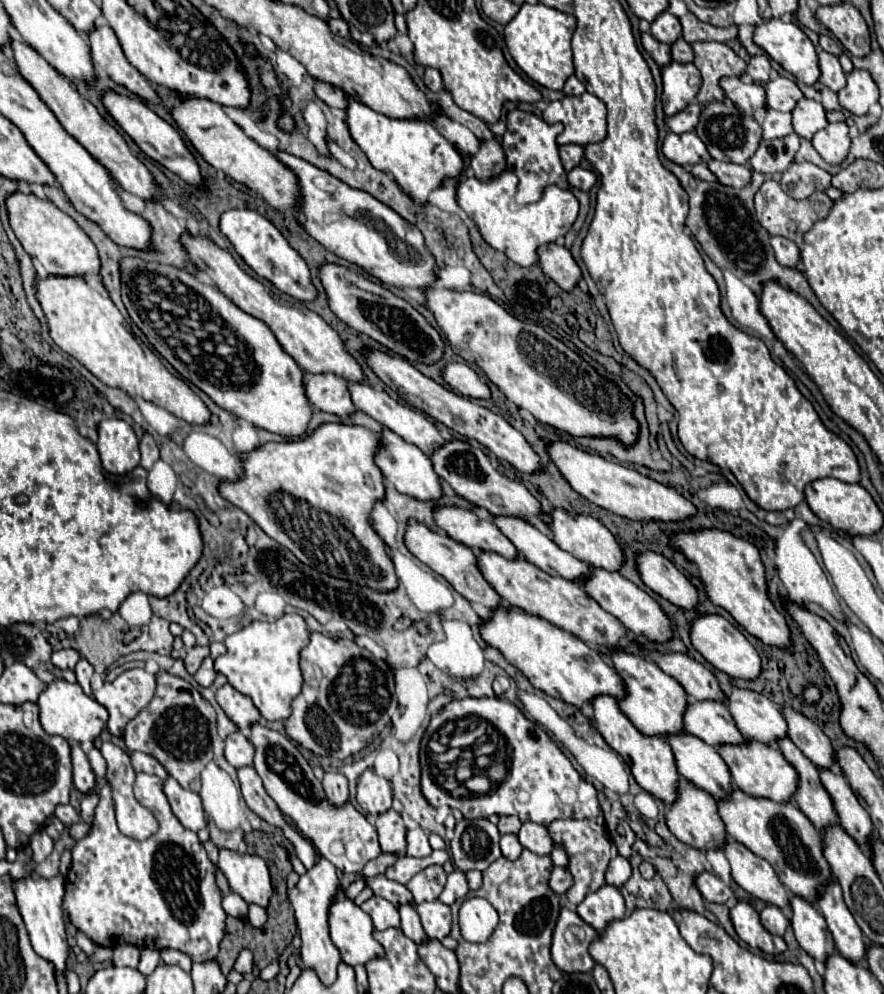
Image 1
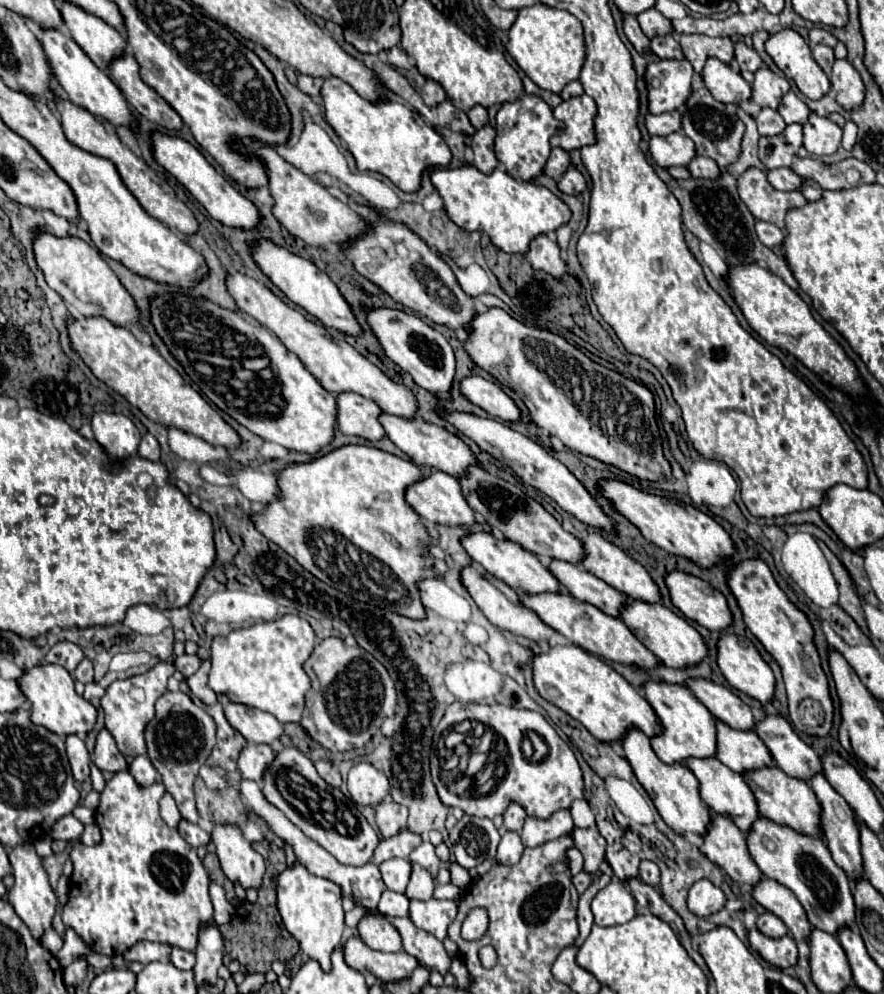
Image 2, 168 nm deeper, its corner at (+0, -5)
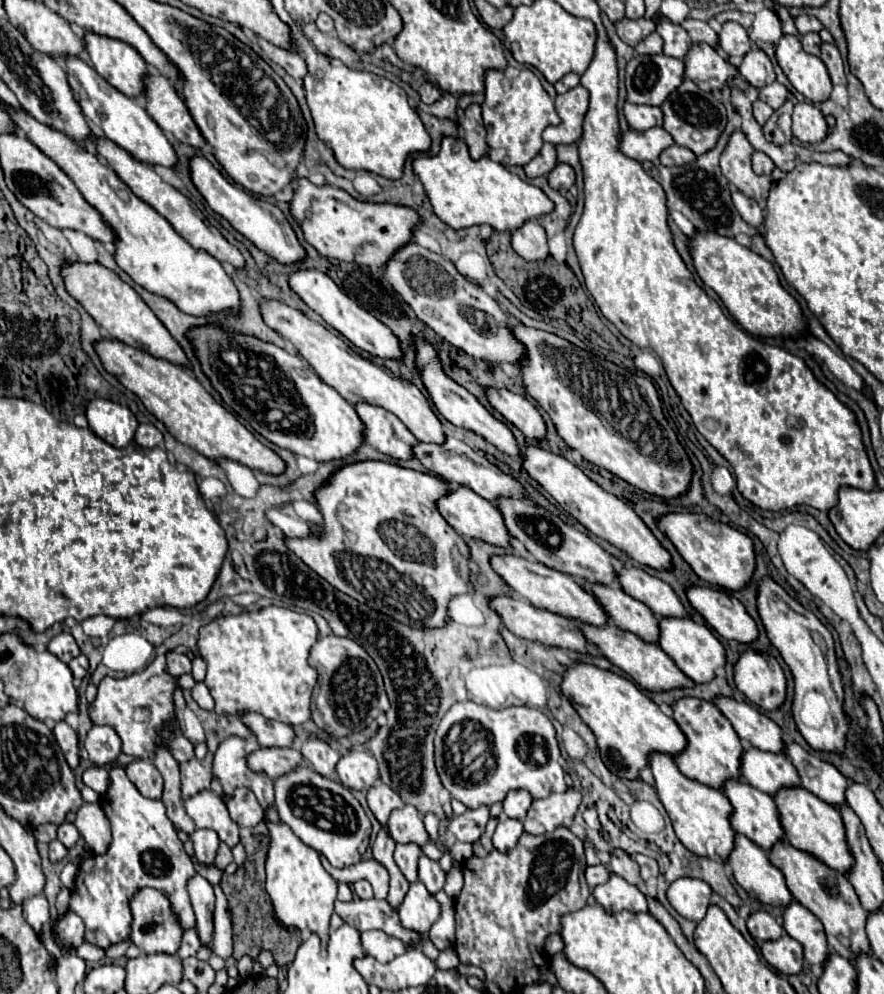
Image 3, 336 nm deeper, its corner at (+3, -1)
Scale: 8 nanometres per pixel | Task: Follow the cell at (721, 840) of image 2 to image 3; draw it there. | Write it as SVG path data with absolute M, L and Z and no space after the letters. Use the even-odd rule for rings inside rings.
M736 834L736 846L728 862L734 868L736 882L752 898L758 898L764 904L776 904L780 908L786 908L794 902L782 870L770 862L768 852L758 844Z

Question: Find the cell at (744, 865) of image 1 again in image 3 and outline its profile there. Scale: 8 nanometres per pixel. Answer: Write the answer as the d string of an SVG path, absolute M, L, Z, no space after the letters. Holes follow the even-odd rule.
M798 902L784 908L784 930L804 946L806 962L820 968L824 966L830 956L830 946L822 922L808 908Z

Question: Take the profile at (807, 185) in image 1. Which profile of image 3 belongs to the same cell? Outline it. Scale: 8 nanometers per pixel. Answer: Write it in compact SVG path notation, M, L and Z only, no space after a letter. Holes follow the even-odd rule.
M754 152L752 154L752 170L756 174L770 174L774 170L774 162L770 162L770 158L762 152Z

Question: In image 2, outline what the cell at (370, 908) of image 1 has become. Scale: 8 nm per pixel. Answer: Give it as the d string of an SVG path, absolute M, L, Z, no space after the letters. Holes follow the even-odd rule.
M373 912L363 914L357 928L359 928L363 942L375 950L381 950L381 952L403 950L397 928L383 914L373 914Z

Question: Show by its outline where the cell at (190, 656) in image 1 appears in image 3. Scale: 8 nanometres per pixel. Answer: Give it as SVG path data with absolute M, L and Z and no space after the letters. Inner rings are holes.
M168 652L166 654L166 670L170 676L180 676L180 674L190 674L192 664L188 656L178 654L178 652Z

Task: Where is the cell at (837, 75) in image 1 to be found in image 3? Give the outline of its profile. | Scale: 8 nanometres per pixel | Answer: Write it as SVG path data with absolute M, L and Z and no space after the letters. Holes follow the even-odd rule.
M816 32L804 34L804 36L800 38L800 42L802 42L802 46L804 46L804 50L806 50L808 54L820 56L820 44L822 44L822 40L820 40L820 36L818 36Z

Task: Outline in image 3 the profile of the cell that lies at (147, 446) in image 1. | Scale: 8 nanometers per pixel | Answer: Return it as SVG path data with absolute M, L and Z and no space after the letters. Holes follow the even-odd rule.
M140 424L138 430L136 430L134 440L140 446L144 446L144 448L154 448L154 446L162 446L164 436L162 436L162 432L156 426L152 426L152 424Z

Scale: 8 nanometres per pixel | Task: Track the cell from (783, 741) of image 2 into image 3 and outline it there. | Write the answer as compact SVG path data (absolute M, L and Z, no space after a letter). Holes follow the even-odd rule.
M796 742L786 746L786 756L796 766L796 770L802 778L802 786L808 792L812 792L814 796L818 796L820 800L824 800L826 804L836 806L836 808L846 804L848 780L832 764L808 754Z

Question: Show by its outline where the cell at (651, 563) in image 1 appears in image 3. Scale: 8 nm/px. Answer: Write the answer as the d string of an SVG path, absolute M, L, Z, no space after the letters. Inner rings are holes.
M694 586L688 592L690 604L706 618L706 622L726 640L752 644L758 638L758 626L746 612L742 602L726 590Z

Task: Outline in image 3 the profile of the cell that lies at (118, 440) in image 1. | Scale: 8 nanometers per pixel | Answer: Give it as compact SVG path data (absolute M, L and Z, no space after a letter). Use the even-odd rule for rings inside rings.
M96 398L88 404L86 418L88 428L98 438L116 448L126 448L132 442L134 432L138 428L138 420L130 412L130 408L104 398Z

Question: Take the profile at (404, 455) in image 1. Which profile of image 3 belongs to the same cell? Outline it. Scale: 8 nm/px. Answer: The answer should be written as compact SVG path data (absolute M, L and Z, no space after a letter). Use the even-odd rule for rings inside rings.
M456 486L454 490L450 490L450 494L440 498L438 510L446 518L446 522L450 522L450 526L454 526L454 530L458 530L462 536L478 538L482 542L488 542L488 544L500 546L500 548L510 546L512 536L510 536L508 528L504 526L504 518L500 514L500 510L492 502L478 498L478 494L474 494L472 490L466 490L466 486Z

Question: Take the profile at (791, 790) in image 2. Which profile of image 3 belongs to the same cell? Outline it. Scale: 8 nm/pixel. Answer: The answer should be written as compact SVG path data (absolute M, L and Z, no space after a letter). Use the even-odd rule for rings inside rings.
M804 788L780 790L774 802L778 806L778 812L782 814L782 826L786 830L786 842L790 846L816 856L820 862L824 862L828 868L840 874L850 872L850 868L854 866L854 856L846 842L844 822L840 818L840 812L834 806L822 802L820 798L816 798L814 794L810 794Z

